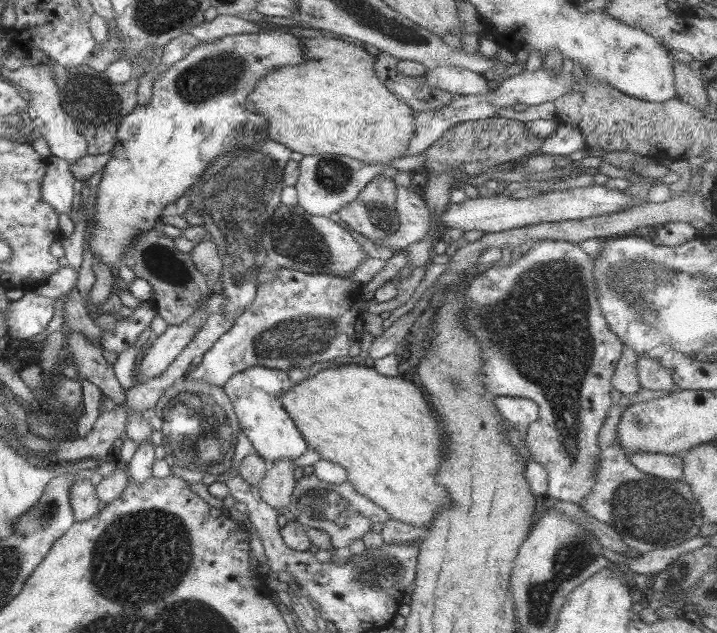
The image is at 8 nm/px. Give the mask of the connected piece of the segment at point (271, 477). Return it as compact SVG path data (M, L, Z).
M279 459L270 464L258 487L262 500L276 512L286 509L290 505L298 474L293 462L287 459Z

